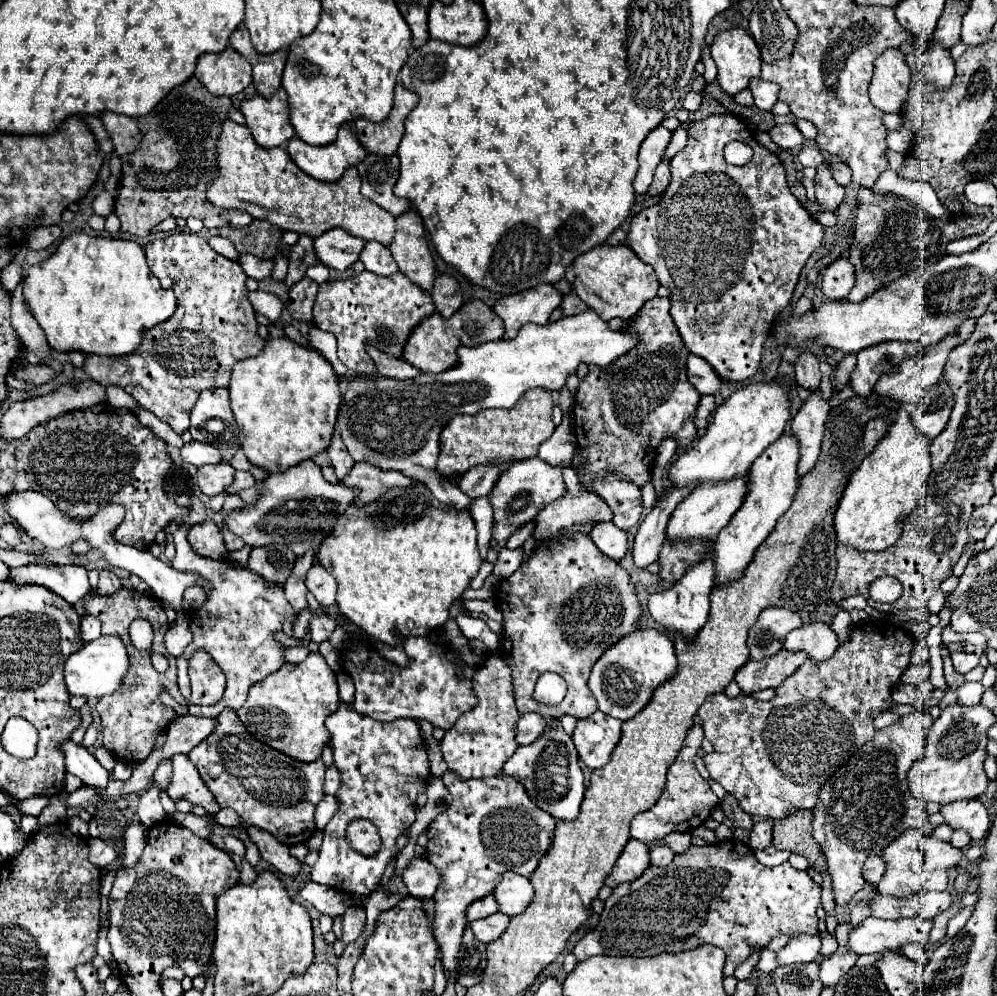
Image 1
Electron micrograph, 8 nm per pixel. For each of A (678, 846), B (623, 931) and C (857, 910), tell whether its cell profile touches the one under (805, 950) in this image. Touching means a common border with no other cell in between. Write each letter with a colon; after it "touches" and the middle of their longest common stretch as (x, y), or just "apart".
A: apart
B: touches (804, 933)
C: apart

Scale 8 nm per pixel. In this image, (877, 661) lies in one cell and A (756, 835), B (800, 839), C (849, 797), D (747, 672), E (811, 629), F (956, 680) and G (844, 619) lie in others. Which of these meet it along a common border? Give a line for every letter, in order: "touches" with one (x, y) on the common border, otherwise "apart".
A: touches (765, 817)
B: touches (792, 812)
C: touches (840, 766)
D: touches (791, 674)
E: touches (826, 658)
F: apart
G: touches (847, 635)

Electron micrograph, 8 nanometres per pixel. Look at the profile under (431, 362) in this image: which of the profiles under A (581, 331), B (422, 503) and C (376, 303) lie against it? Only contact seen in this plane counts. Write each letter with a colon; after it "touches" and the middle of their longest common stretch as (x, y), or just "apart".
A: touches (456, 355)
B: apart
C: touches (411, 331)

